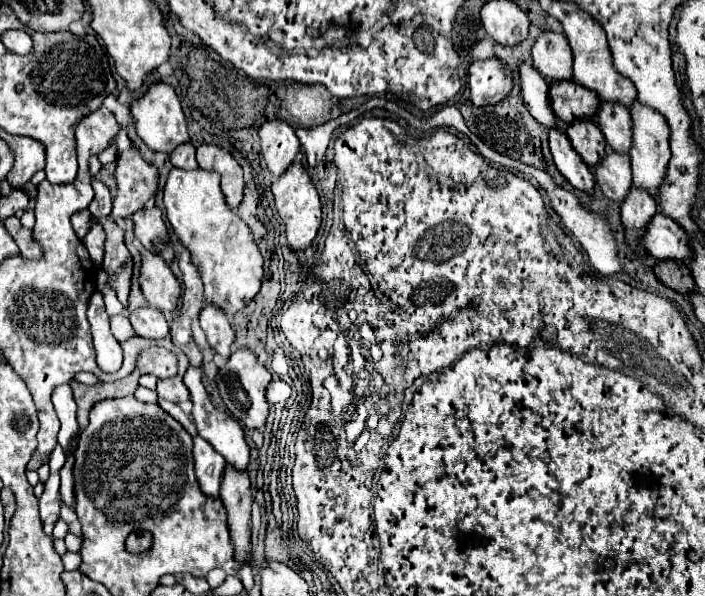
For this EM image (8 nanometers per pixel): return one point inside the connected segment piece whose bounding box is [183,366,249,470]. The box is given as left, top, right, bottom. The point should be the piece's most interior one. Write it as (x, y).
(223, 433)

